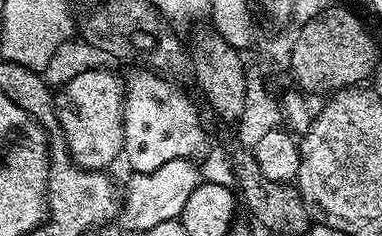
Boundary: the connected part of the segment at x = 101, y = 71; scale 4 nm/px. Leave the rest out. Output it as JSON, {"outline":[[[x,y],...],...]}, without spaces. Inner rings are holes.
{"outline":[[[85,68],[77,72],[56,93],[59,126],[67,138],[73,161],[92,172],[108,169],[125,151],[123,142],[123,106],[125,80],[109,68]]]}

